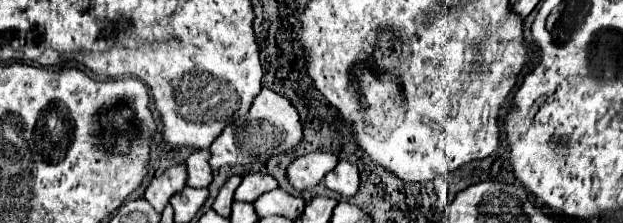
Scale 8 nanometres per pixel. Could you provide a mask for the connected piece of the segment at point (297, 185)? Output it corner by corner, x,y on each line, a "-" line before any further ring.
324,151
302,155
288,165
288,183
296,191
312,189
324,179
328,171
336,167
336,163
338,163
338,157
332,153
324,153

